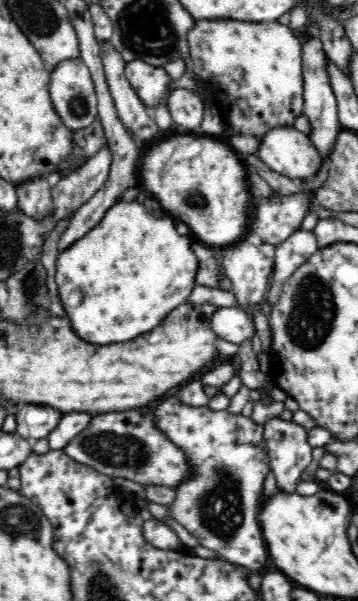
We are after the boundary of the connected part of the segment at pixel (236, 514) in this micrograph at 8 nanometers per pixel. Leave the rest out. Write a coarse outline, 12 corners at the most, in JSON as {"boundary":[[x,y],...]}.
{"boundary":[[190,407],[152,413],[193,476],[166,506],[199,544],[265,574],[263,424]]}

